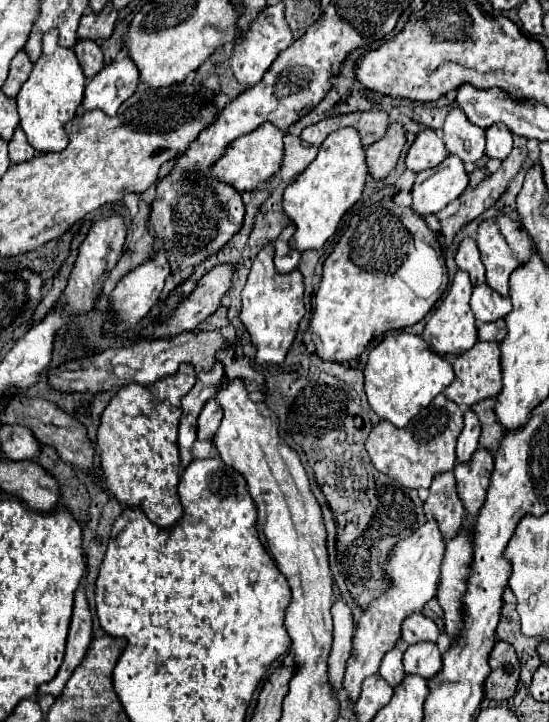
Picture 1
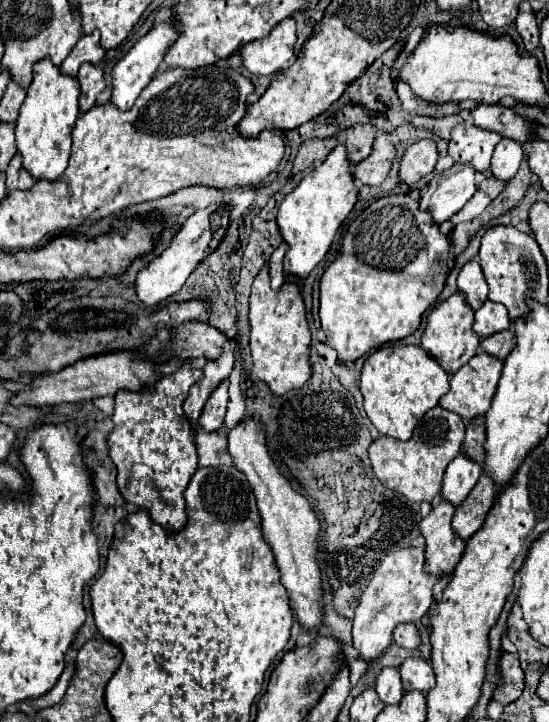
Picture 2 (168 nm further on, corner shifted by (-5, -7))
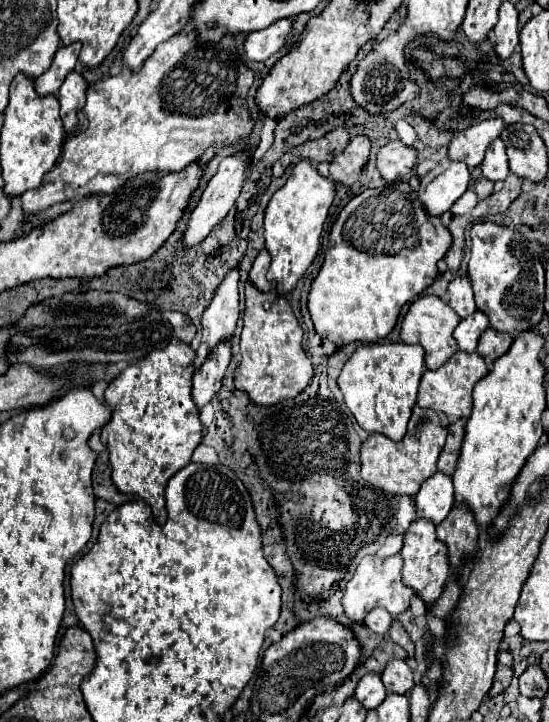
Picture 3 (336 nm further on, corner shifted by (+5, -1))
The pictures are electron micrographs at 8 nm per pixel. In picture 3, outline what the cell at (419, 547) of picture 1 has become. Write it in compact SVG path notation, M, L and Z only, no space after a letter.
M398 554L390 558L378 558L378 556L362 558L362 562L358 564L358 572L352 576L352 580L346 584L346 590L344 590L342 604L344 604L346 616L350 620L362 622L366 612L376 606L386 608L392 616L402 614L410 606L410 600L416 592L412 592L412 588L402 584L400 572L402 572L402 558Z

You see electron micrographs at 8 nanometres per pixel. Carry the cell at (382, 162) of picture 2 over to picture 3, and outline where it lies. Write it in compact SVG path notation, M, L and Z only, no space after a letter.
M354 136L348 142L348 146L332 158L330 178L336 184L352 186L358 180L366 160L368 160L368 152L370 152L370 140L366 136Z

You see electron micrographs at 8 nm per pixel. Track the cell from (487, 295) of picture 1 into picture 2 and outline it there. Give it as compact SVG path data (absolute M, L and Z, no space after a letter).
M486 300L482 304L482 308L476 310L474 330L476 330L476 334L480 338L486 338L486 336L492 336L496 332L508 330L510 324L512 324L512 320L510 320L510 316L506 312L506 306L502 306L502 304Z

